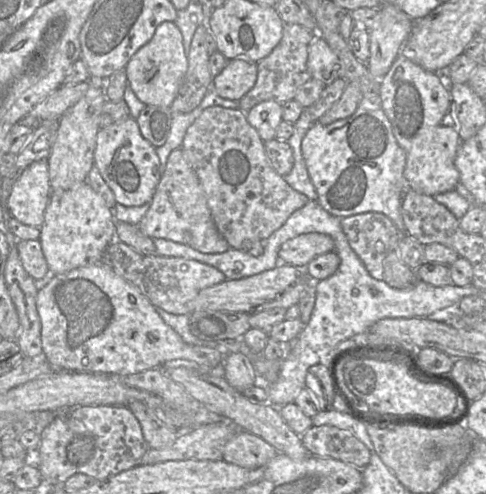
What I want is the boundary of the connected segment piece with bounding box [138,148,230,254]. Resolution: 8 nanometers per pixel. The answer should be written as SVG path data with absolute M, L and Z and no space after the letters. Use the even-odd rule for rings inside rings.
M181 148L170 153L149 209L138 227L151 239L171 240L188 245L202 253L223 253L230 249L213 221L201 182Z

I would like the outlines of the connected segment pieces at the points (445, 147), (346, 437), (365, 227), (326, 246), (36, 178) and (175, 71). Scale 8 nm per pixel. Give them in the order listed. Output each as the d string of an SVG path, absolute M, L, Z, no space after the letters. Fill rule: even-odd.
M401 53L381 80L380 95L382 109L389 119L397 143L406 152L404 178L406 189L435 196L456 189L460 183L460 174L455 166L455 158L461 143L458 123L453 116L453 102L449 86L440 73L425 70L420 65Z
M330 425L312 426L301 439L311 455L340 460L359 469L370 462L369 449L349 430Z
M366 212L341 218L341 227L350 247L369 274L384 279L383 262L390 250L400 245L404 235L383 213Z
M307 233L283 243L278 255L281 263L305 269L315 257L333 251L334 241L329 235Z
M48 160L35 161L14 183L7 201L8 211L22 224L40 228L50 194Z
M170 21L161 23L152 39L132 56L125 70L128 84L141 102L146 105L170 107L188 70L183 36L177 25Z

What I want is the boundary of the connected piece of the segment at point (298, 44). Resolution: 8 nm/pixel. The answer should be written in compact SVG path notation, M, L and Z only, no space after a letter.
M285 24L281 41L267 57L257 63L256 83L239 101L239 108L247 113L252 107L264 101L284 104L294 100L298 88L312 79L307 66L308 50L317 35L317 31L309 30L301 25Z

